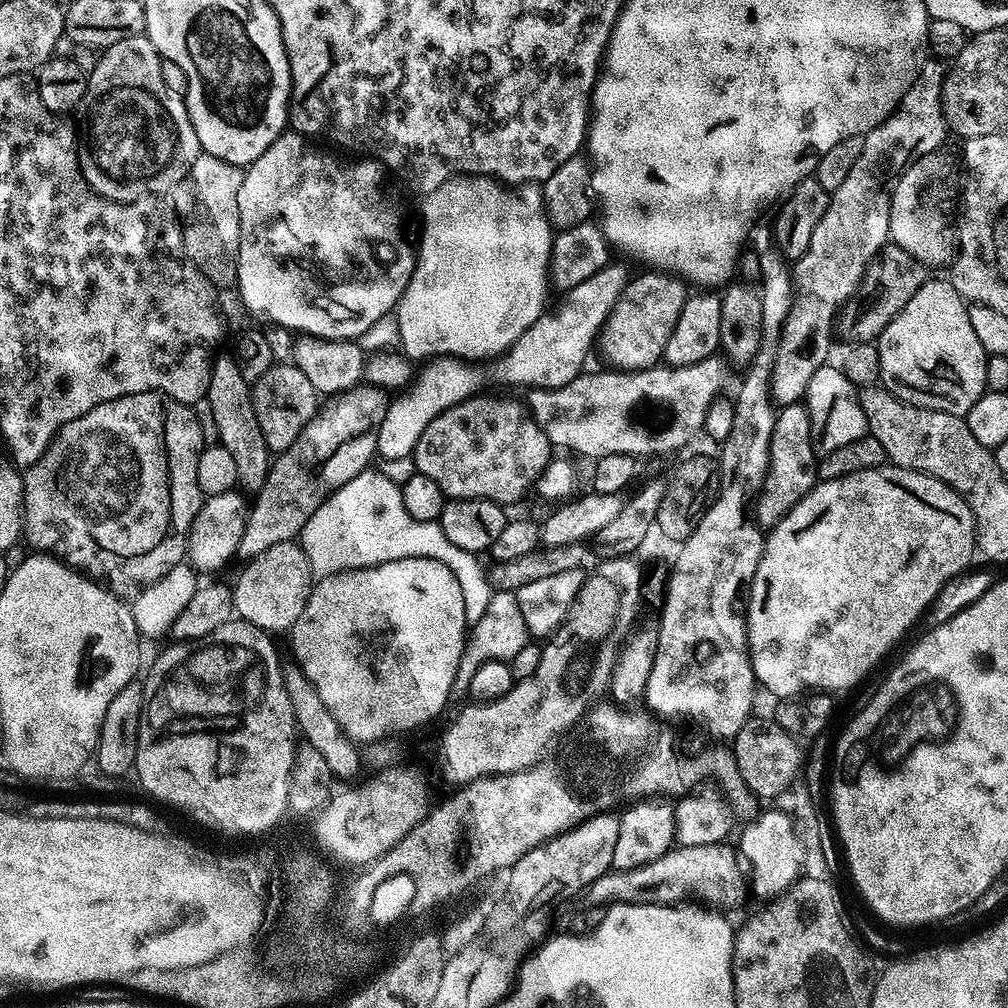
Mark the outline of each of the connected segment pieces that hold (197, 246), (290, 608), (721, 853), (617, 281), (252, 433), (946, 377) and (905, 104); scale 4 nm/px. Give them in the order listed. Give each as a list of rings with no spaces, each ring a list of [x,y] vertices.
[[[201,154],[188,171],[188,177],[174,190],[174,207],[176,215],[184,230],[184,255],[202,270],[202,274],[213,286],[231,285],[236,279],[236,259],[240,249],[240,211],[238,210],[238,192],[242,190],[245,169],[239,164],[222,162],[222,158],[214,158]]]
[[[287,540],[270,546],[262,554],[251,557],[231,585],[232,606],[239,619],[258,626],[269,634],[287,633],[308,601],[314,587],[312,567],[299,543]]]
[[[721,842],[710,846],[690,846],[689,848],[677,847],[669,850],[662,858],[658,858],[653,864],[644,868],[635,868],[633,872],[609,871],[605,876],[598,877],[591,887],[586,890],[587,903],[589,905],[611,906],[617,902],[626,904],[678,904],[689,899],[693,892],[707,907],[713,910],[728,910],[724,908],[736,908],[746,896],[746,872],[742,867],[742,861],[735,847],[731,843]]]
[[[609,264],[602,270],[598,270],[598,274],[590,274],[590,278],[586,278],[582,282],[578,282],[578,286],[567,289],[563,293],[564,296],[557,306],[556,312],[552,310],[545,311],[544,315],[539,316],[534,322],[534,326],[530,326],[526,330],[526,334],[522,334],[506,351],[500,353],[487,366],[481,366],[476,362],[428,362],[423,365],[424,368],[413,375],[407,388],[399,393],[397,400],[393,399],[389,403],[388,408],[384,411],[384,417],[379,426],[378,438],[376,439],[376,451],[382,457],[388,460],[404,460],[413,455],[418,446],[418,438],[422,438],[422,430],[426,430],[426,426],[430,426],[430,422],[434,422],[434,418],[438,418],[438,414],[442,414],[448,408],[452,408],[456,404],[473,397],[475,392],[488,379],[497,380],[500,384],[518,384],[523,390],[531,390],[534,388],[557,388],[564,386],[566,382],[573,380],[575,376],[581,375],[585,371],[584,358],[588,354],[588,346],[593,345],[594,335],[603,327],[605,320],[608,319],[609,313],[620,300],[620,296],[624,293],[624,287],[628,285],[630,279],[630,271],[624,264]]]
[[[224,354],[211,361],[206,399],[211,413],[214,414],[214,426],[218,426],[216,440],[230,453],[230,458],[234,461],[234,470],[238,470],[239,487],[248,494],[260,492],[268,477],[270,453],[266,438],[262,438],[258,418],[254,414],[249,381],[238,374],[238,366],[231,355]]]
[[[928,279],[916,291],[914,298],[910,298],[910,302],[902,306],[899,314],[879,334],[876,349],[880,363],[879,383],[882,387],[887,392],[893,392],[898,399],[919,408],[942,410],[946,414],[967,417],[970,406],[978,402],[988,386],[988,356],[982,350],[982,342],[978,342],[973,328],[970,327],[968,309],[958,290],[954,290],[951,279]]]
[[[925,59],[918,78],[914,78],[893,112],[864,136],[862,158],[858,158],[846,182],[829,195],[826,214],[818,221],[806,254],[794,261],[792,305],[778,328],[780,341],[774,344],[774,366],[768,379],[768,390],[777,405],[801,401],[814,370],[826,363],[828,331],[840,303],[852,287],[852,291],[857,287],[866,263],[889,243],[892,189],[896,181],[913,160],[945,147],[944,139],[950,136],[940,101],[945,75],[945,65],[939,59]]]

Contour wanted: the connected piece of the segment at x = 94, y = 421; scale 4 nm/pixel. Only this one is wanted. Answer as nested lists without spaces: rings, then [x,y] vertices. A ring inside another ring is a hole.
[[[139,392],[114,398],[63,424],[42,458],[23,469],[23,539],[28,539],[37,553],[51,554],[70,567],[83,570],[91,579],[102,582],[105,588],[117,594],[135,594],[148,584],[158,582],[158,578],[167,573],[166,566],[170,566],[162,564],[168,562],[170,556],[166,548],[154,548],[166,526],[166,514],[158,516],[158,512],[150,510],[150,500],[162,494],[150,496],[150,482],[154,484],[154,472],[158,468],[154,466],[154,454],[146,456],[144,452],[144,448],[158,446],[172,446],[170,452],[176,454],[180,452],[180,446],[184,446],[184,454],[192,456],[192,464],[194,456],[200,456],[206,447],[195,411],[160,392]]]

